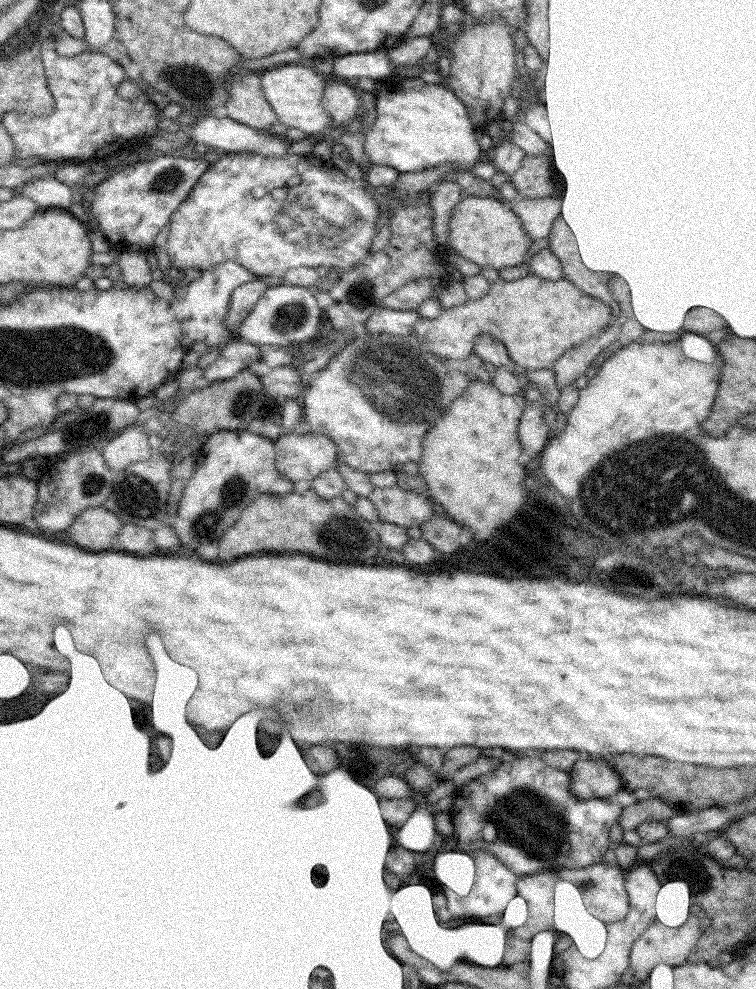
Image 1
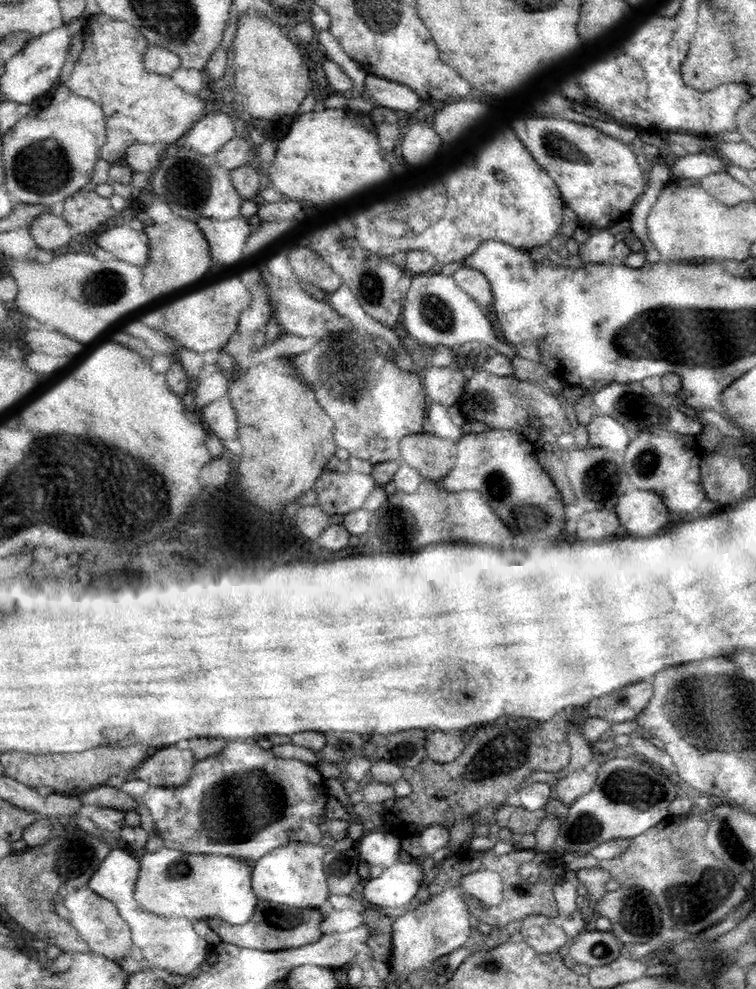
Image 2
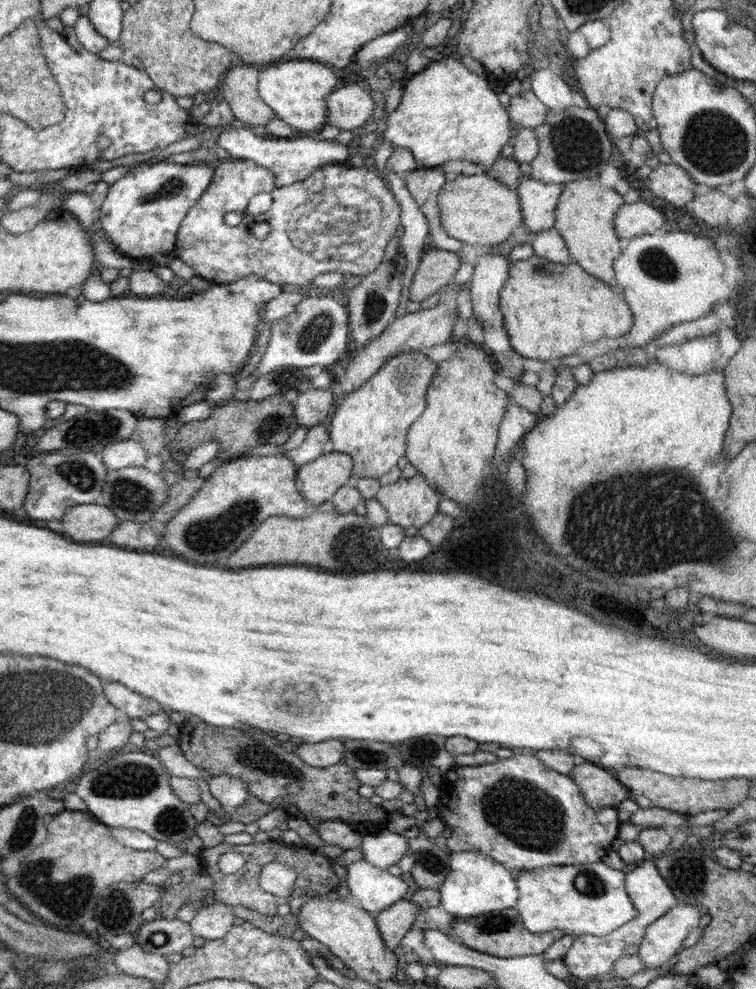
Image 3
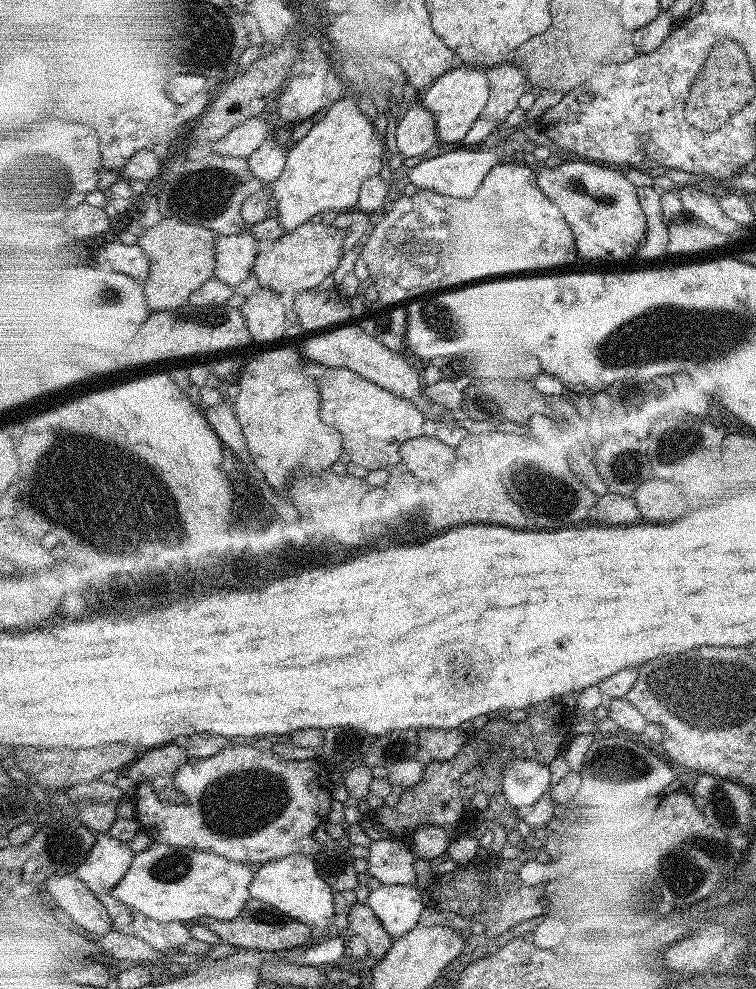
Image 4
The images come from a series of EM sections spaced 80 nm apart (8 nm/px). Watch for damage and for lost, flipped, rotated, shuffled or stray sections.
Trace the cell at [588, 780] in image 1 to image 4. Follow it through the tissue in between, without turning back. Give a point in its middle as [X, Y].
[160, 767]

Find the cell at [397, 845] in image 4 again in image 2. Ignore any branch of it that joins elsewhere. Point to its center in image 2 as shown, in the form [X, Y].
[381, 849]

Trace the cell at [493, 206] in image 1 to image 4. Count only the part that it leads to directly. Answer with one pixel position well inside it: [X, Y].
[308, 257]

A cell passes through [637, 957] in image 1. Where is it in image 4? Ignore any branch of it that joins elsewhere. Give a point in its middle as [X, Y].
[71, 892]

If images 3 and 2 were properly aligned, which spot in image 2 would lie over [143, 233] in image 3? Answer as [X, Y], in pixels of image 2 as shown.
[596, 196]

